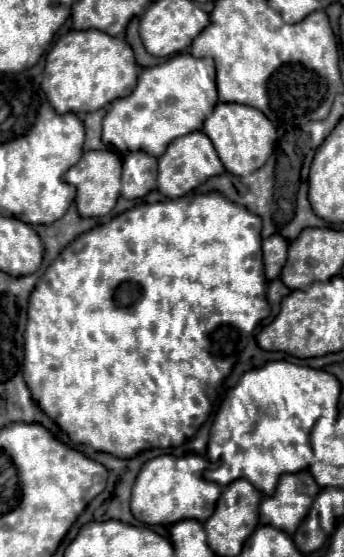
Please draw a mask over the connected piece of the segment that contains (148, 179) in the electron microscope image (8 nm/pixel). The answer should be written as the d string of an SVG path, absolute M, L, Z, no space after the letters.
M144 151L126 153L120 195L126 199L140 199L154 189L156 189L156 157Z

